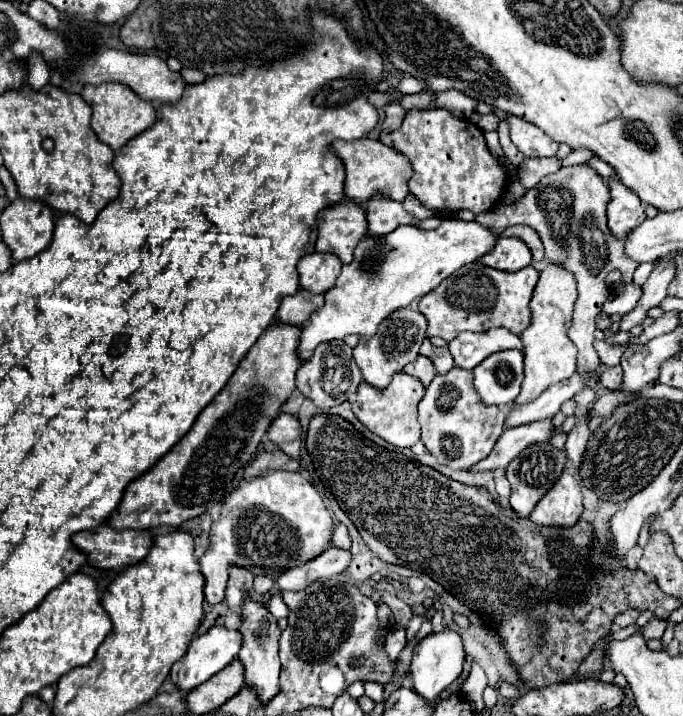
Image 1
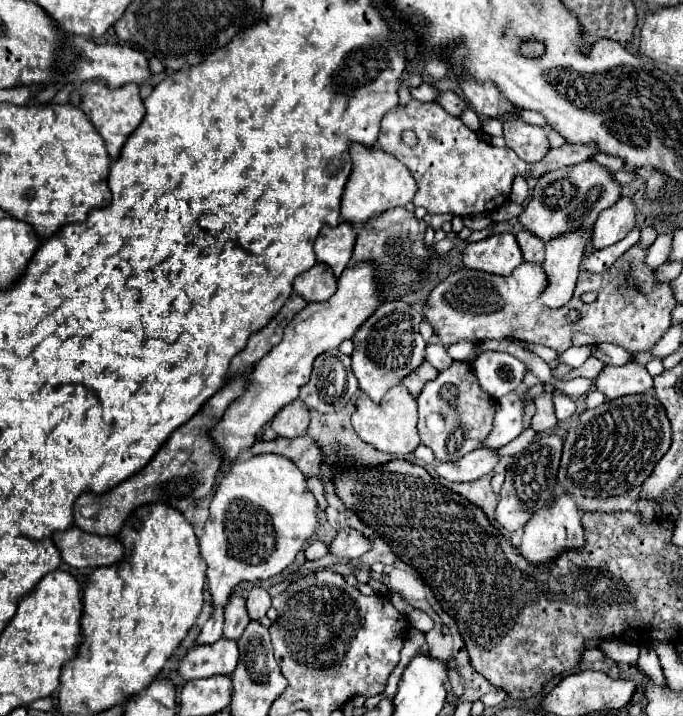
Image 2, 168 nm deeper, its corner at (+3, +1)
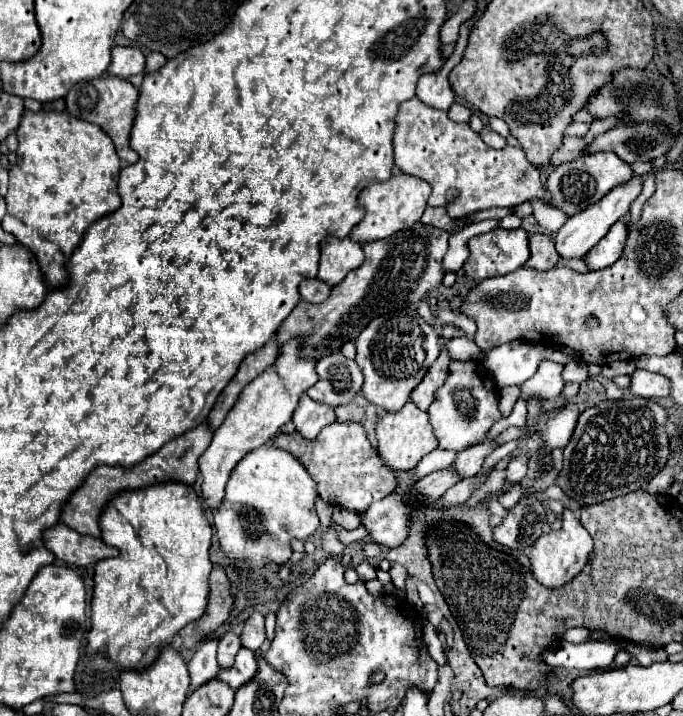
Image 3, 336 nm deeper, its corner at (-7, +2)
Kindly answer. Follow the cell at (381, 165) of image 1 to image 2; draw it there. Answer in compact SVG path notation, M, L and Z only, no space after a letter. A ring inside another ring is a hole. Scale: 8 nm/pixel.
M354 145L350 155L354 161L354 169L344 189L344 195L342 195L342 219L344 221L348 221L354 227L364 225L384 211L394 209L394 207L404 207L406 203L412 201L412 197L418 191L416 181L412 173L408 173L408 169L400 165L396 157L380 149L368 149L362 145L360 147Z

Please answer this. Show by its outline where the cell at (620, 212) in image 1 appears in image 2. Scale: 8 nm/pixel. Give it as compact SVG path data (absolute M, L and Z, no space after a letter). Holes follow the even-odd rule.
M622 197L618 203L608 207L600 213L594 233L592 233L592 247L596 251L618 243L626 237L626 233L636 225L636 209L628 197Z

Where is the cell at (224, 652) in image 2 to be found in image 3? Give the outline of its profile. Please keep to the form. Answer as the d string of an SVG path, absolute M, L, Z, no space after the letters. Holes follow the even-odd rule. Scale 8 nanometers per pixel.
M240 648L240 652L236 654L234 666L220 670L218 678L224 680L226 684L230 684L232 688L240 688L256 674L256 670L258 670L256 654L252 654L252 650L248 650L248 648Z

